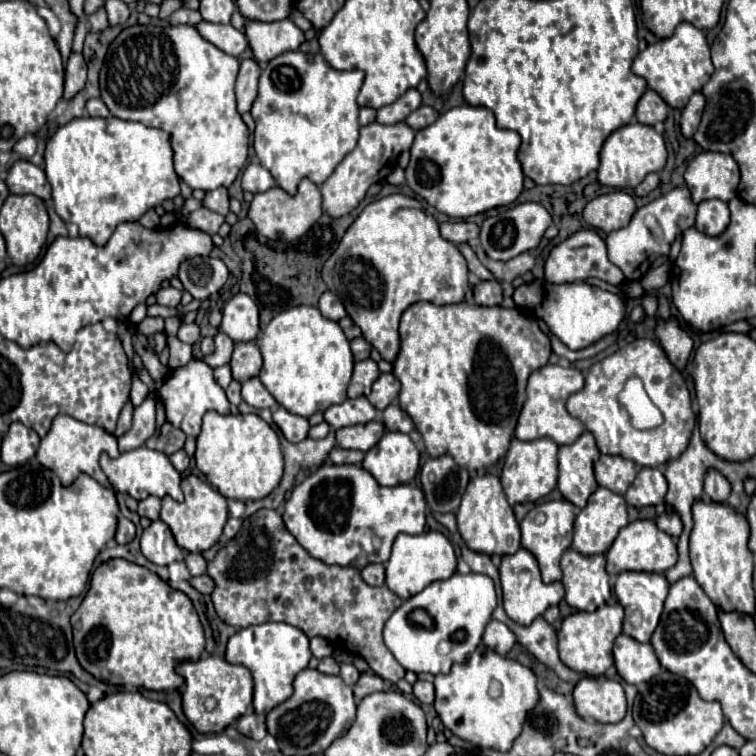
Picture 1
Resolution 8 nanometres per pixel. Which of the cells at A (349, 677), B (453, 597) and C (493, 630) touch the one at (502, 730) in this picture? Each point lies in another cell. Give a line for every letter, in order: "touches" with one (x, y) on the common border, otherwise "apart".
A: apart
B: touches (459, 663)
C: touches (493, 650)

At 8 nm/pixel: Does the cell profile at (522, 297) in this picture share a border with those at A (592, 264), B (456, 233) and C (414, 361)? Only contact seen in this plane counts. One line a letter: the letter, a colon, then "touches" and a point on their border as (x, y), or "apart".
A: touches (561, 282)
B: apart
C: touches (525, 312)

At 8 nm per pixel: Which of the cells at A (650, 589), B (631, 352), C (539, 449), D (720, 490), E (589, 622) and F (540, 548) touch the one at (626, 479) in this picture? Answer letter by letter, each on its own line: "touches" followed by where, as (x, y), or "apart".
A: apart
B: touches (623, 457)
C: apart
D: apart
E: apart
F: apart

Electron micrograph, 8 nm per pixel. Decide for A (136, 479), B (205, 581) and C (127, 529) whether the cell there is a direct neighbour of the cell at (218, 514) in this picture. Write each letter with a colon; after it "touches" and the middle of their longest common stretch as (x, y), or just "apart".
A: touches (182, 492)
B: apart
C: apart

